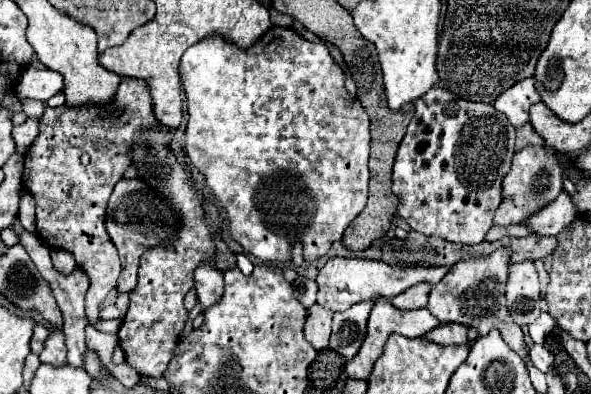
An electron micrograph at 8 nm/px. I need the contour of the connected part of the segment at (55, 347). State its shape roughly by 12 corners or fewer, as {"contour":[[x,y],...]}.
{"contour":[[50,331],[40,363],[66,363],[62,331]]}

